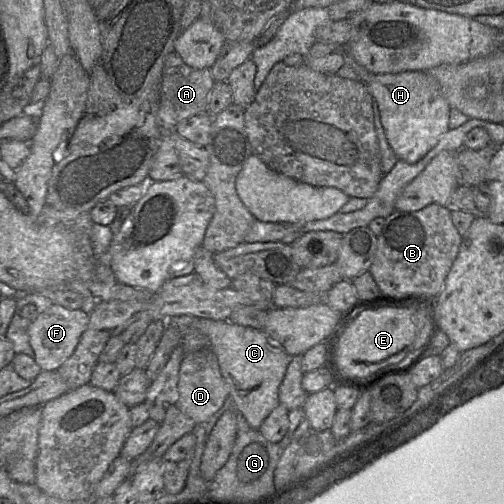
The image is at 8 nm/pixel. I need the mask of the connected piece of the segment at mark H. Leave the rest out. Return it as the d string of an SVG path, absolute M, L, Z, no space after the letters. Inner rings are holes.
M427 71L373 74L364 84L378 106L385 136L399 159L416 163L449 130L451 107L440 84Z

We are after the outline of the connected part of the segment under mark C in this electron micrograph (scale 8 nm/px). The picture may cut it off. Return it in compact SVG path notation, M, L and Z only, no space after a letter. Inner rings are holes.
M175 315L167 320L167 325L176 326L181 334L187 329L197 329L207 335L210 347L216 354L221 374L229 387L229 394L234 399L238 409L244 415L251 427L258 429L269 414L280 404L279 388L285 376L291 357L263 330L245 327L227 321L218 321L204 317L190 315Z

